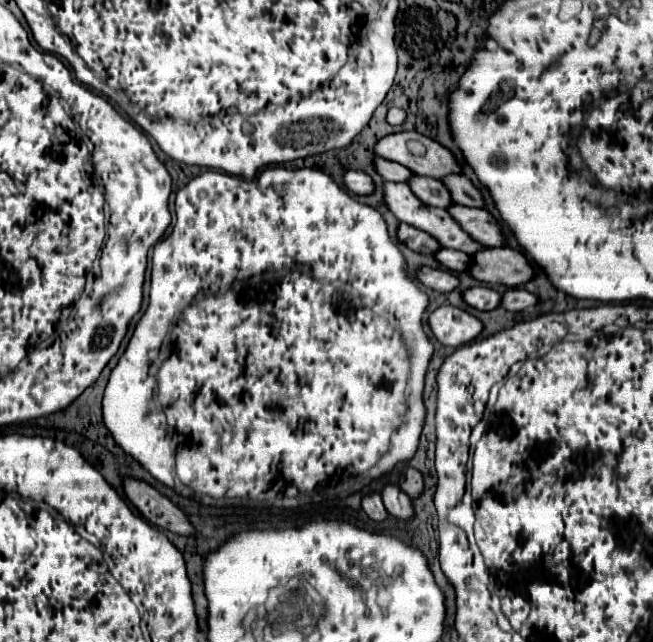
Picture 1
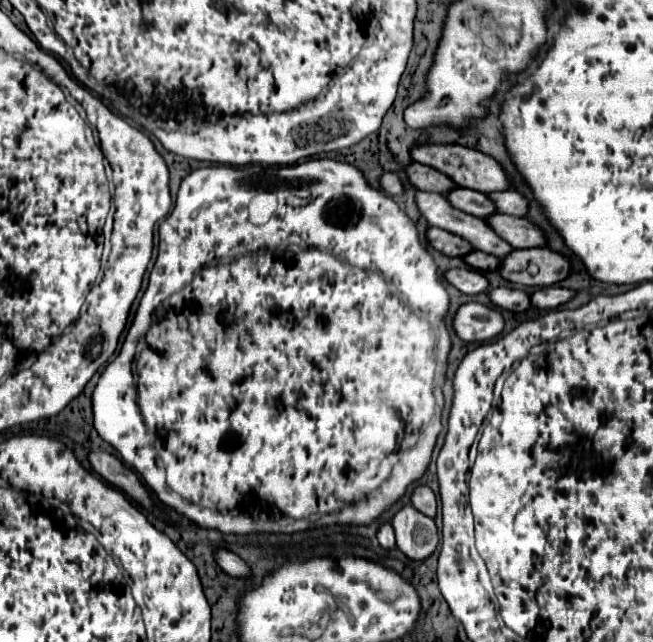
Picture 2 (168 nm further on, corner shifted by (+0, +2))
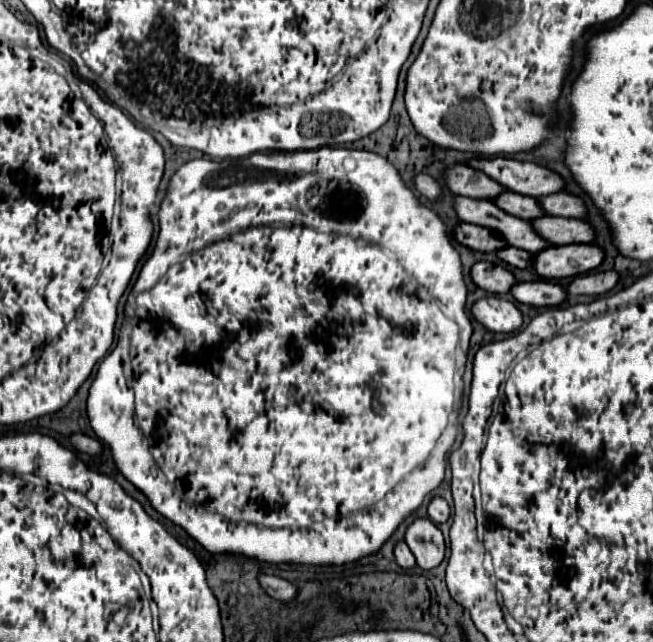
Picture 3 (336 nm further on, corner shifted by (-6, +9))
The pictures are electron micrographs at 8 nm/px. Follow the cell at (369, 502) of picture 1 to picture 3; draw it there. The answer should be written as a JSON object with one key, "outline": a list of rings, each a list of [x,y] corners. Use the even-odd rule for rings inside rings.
{"outline":[[[404,540],[396,542],[396,546],[394,546],[394,556],[396,556],[396,562],[400,564],[400,568],[404,568],[404,570],[416,566],[416,560],[414,560],[414,556],[412,556],[412,552],[410,552],[410,548],[406,546]]]}

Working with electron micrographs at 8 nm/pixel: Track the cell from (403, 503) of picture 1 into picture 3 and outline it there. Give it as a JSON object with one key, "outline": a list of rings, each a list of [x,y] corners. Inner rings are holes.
{"outline":[[[414,518],[406,528],[404,540],[422,570],[436,568],[444,560],[444,536],[430,518]]]}

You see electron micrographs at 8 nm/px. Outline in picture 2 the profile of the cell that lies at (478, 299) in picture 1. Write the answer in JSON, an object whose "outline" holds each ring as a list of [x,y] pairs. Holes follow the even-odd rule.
{"outline":[[[498,287],[490,291],[490,299],[496,307],[508,309],[508,311],[526,311],[532,307],[530,295],[520,289],[508,289],[508,287]]]}

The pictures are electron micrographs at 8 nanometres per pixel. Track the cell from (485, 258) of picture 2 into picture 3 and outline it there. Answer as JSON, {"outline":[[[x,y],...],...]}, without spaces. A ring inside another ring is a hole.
{"outline":[[[510,246],[498,250],[498,258],[504,260],[506,264],[514,266],[514,268],[530,268],[530,266],[532,266],[532,256],[530,256],[530,252],[518,250],[518,248],[510,248]]]}

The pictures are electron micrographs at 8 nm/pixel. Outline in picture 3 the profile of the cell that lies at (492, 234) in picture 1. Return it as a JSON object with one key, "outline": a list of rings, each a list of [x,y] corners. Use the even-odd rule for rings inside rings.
{"outline":[[[540,216],[530,222],[536,234],[540,234],[550,244],[586,244],[594,238],[594,230],[576,218]]]}

